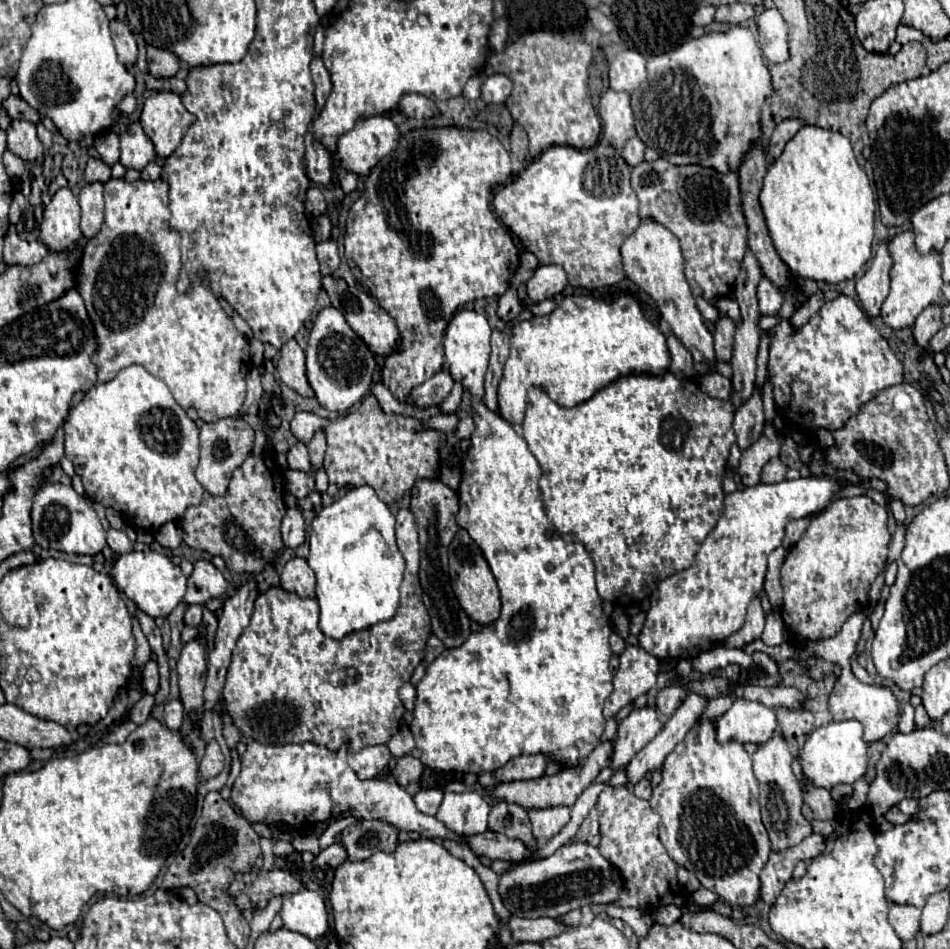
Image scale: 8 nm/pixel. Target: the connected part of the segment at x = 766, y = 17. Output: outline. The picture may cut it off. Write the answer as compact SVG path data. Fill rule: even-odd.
M777 8L765 10L757 18L759 26L759 46L769 60L769 64L781 64L791 58L787 44L787 22Z

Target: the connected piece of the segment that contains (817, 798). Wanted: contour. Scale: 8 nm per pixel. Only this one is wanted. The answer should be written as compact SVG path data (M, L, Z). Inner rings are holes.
M807 784L807 792L803 794L803 798L805 798L805 804L811 806L815 820L833 820L835 818L835 800L831 798L831 794L827 790Z

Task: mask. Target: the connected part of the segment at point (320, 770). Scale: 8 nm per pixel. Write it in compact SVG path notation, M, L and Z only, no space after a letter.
M253 740L241 756L241 774L231 788L231 800L251 824L289 824L295 828L295 820L299 816L307 822L327 822L333 818L335 802L321 784L339 782L339 776L347 770L347 766L361 780L377 778L389 768L389 760L391 752L387 746L367 746L359 752L351 752L349 744L343 744L337 752L331 752L329 748L313 742L271 746Z

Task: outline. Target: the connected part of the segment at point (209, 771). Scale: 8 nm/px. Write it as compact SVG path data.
M211 740L207 744L205 756L203 756L201 764L199 764L199 774L203 778L211 778L211 776L217 776L221 770L223 770L223 754L219 750L219 744L215 740Z

